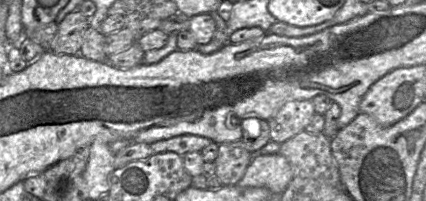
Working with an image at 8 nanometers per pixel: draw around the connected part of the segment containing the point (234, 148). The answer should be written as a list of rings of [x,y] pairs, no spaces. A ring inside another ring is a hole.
[[[242,140],[219,144],[215,175],[223,185],[236,185],[250,164],[251,152]]]

